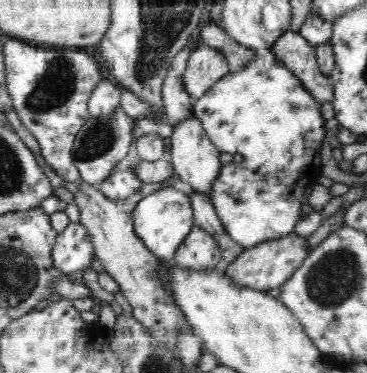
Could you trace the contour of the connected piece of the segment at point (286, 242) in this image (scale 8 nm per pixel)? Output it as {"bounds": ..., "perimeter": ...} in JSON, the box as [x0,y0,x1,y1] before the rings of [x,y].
{"bounds":[223,232,310,292],"perimeter":[[[295,232],[288,233],[285,237],[272,239],[258,243],[255,247],[244,249],[243,253],[231,261],[223,270],[235,284],[251,289],[267,292],[274,287],[281,287],[287,281],[299,265],[305,261],[310,254],[309,241],[307,236],[299,236]]]}

